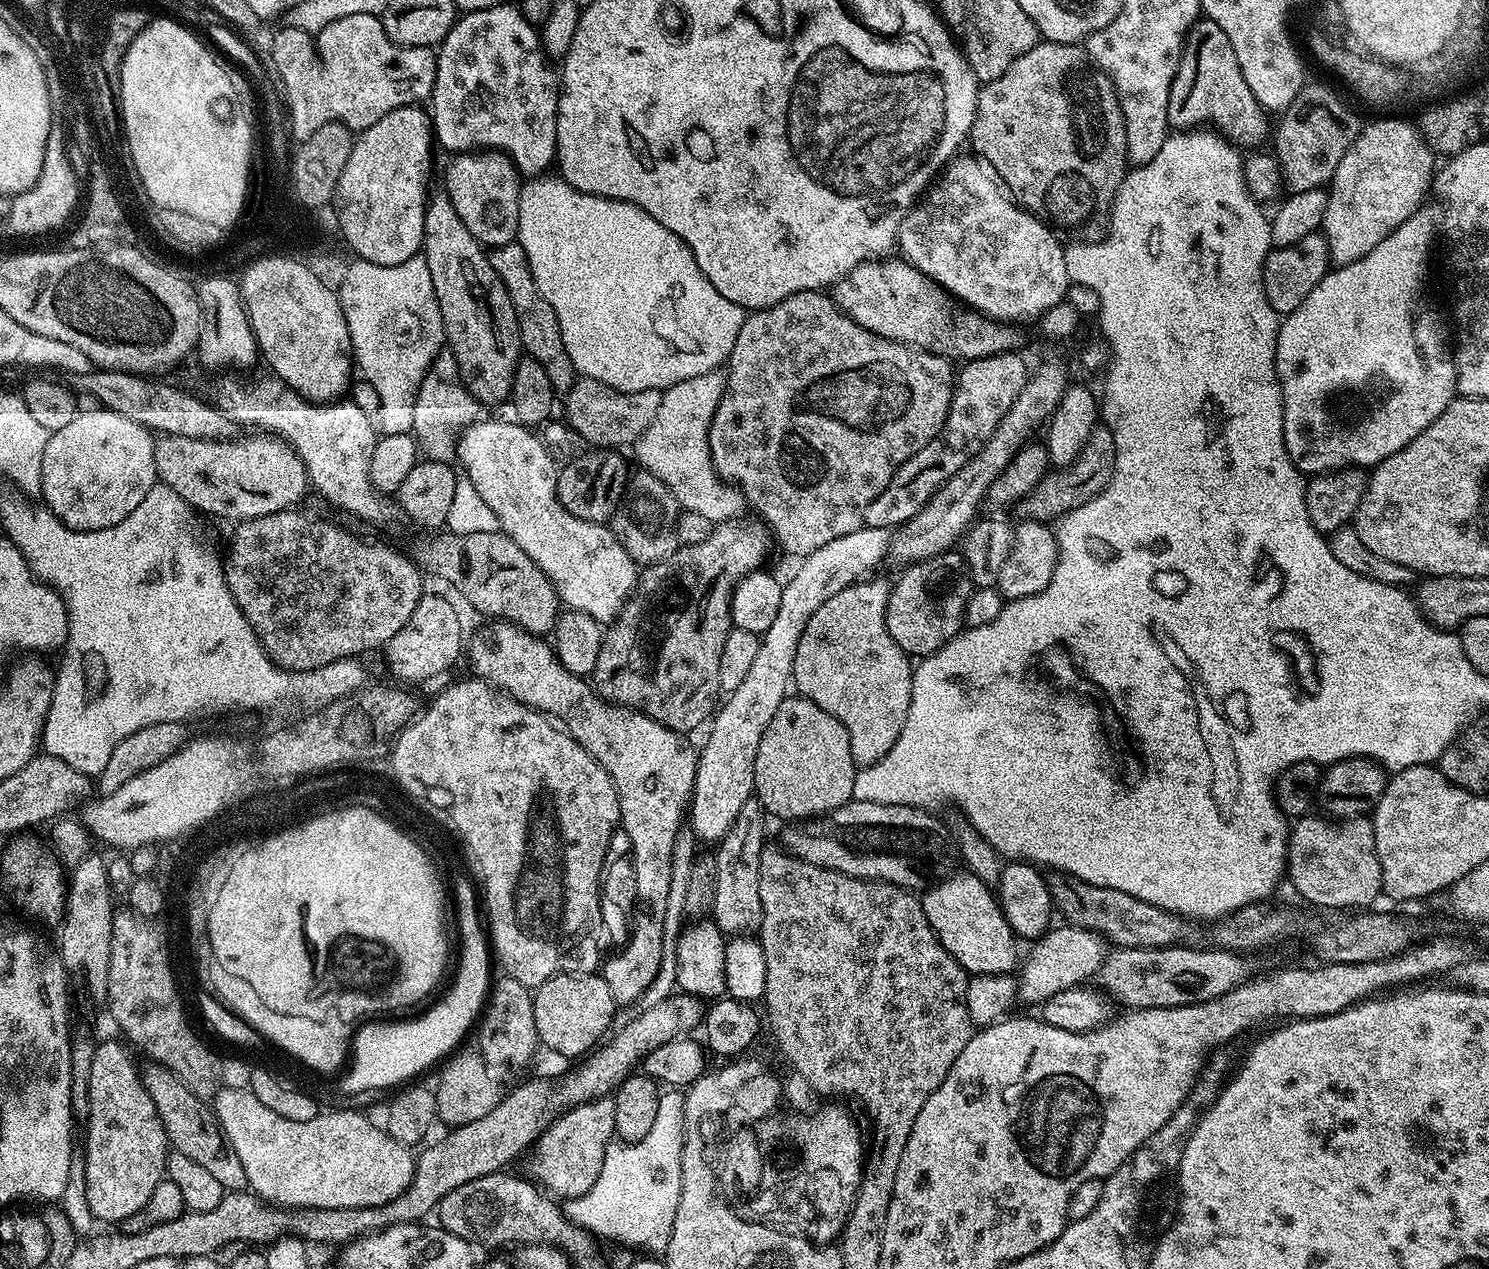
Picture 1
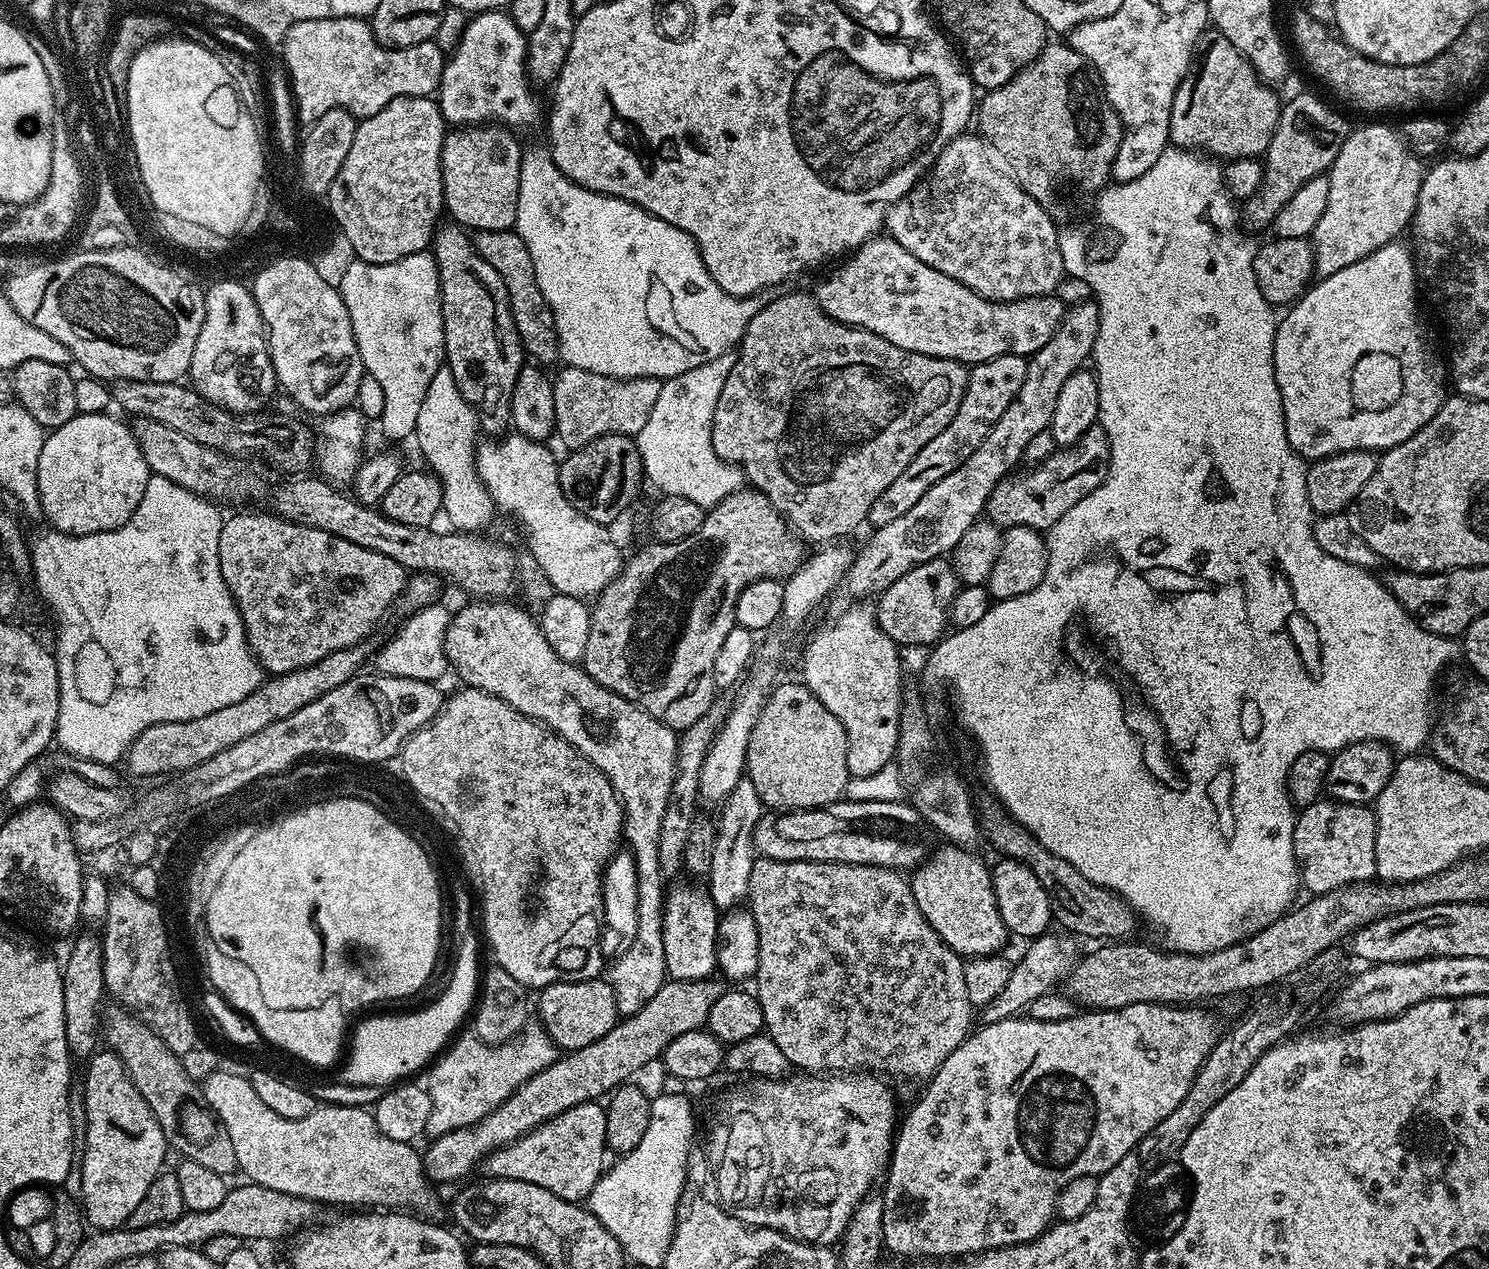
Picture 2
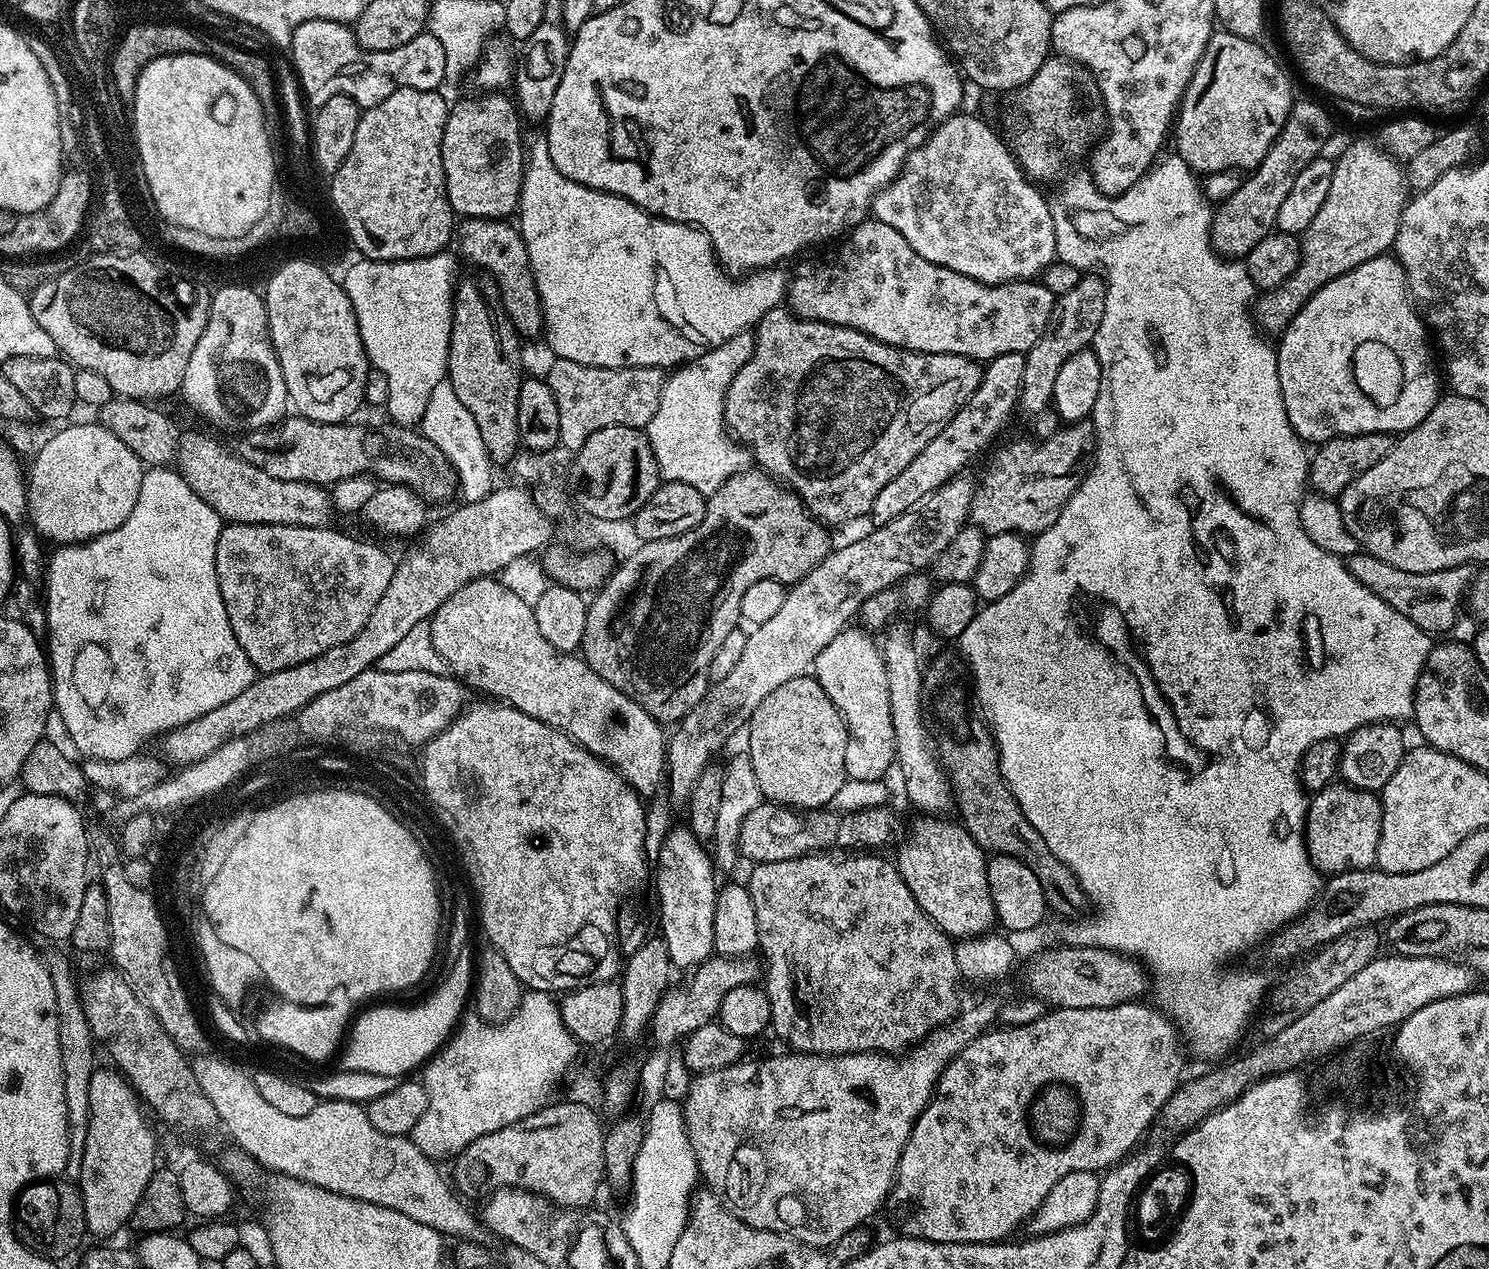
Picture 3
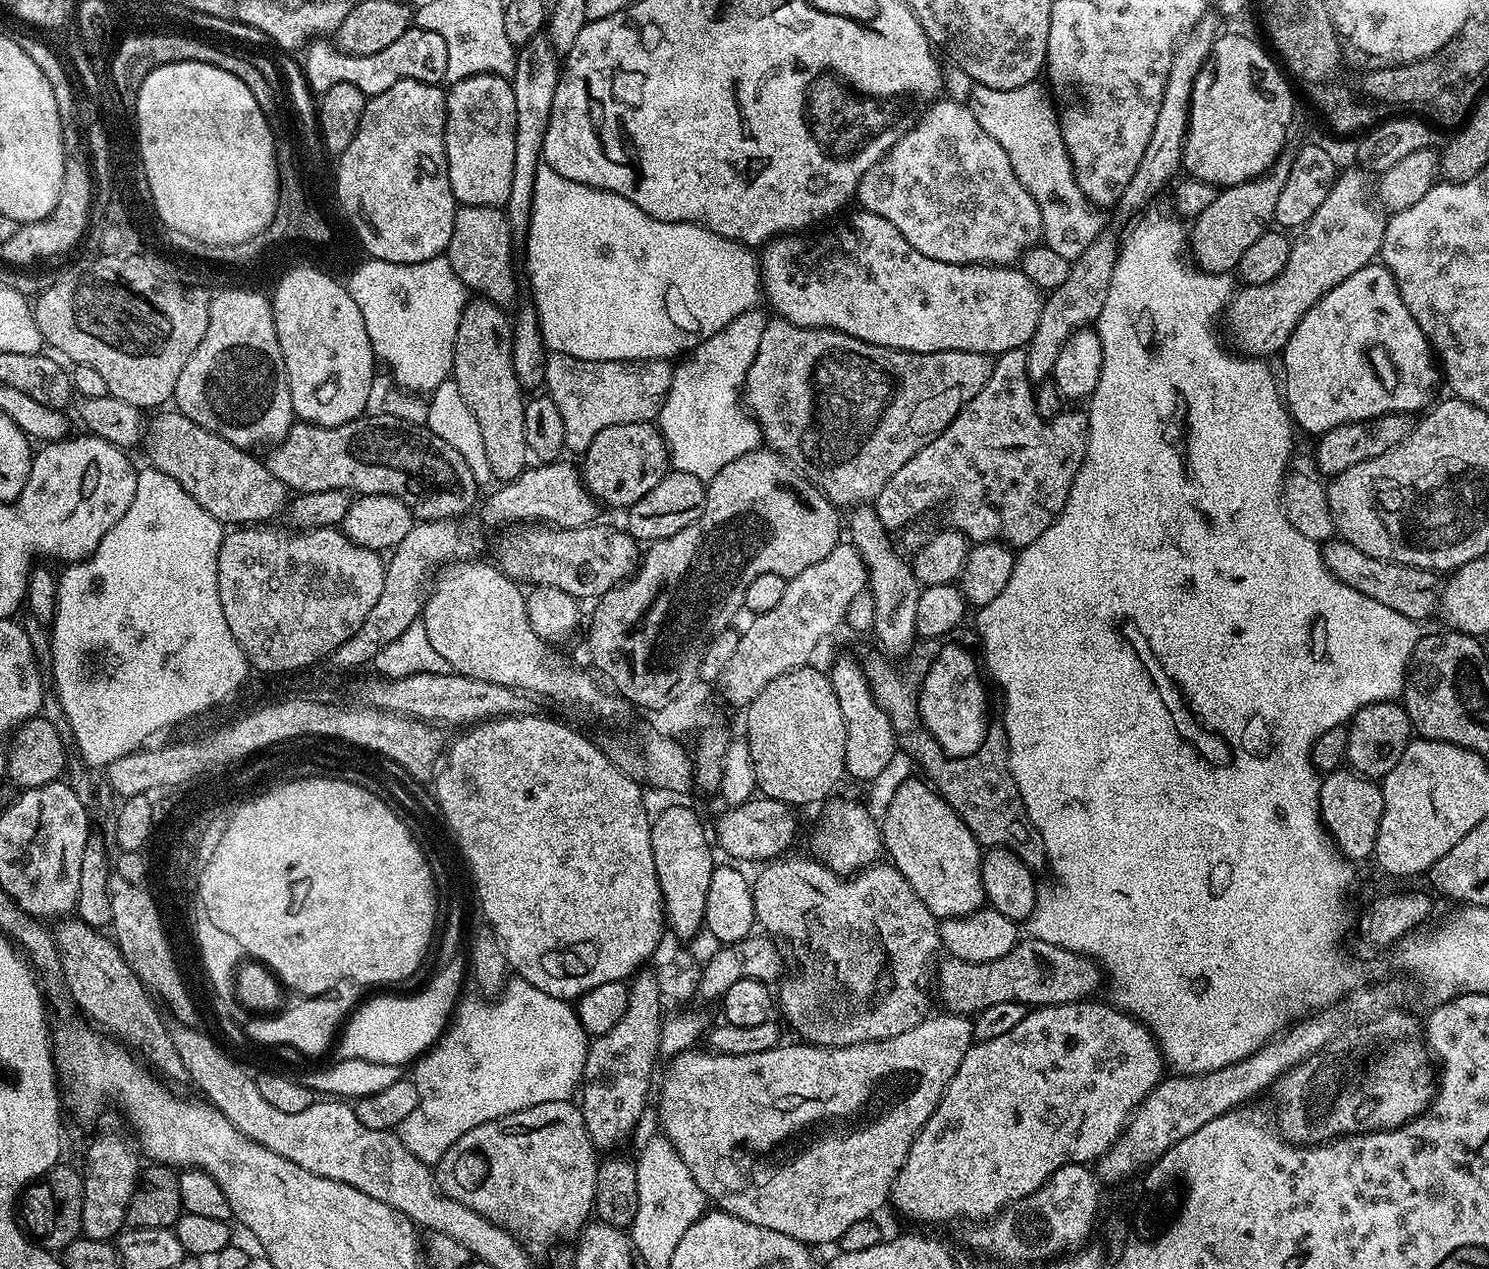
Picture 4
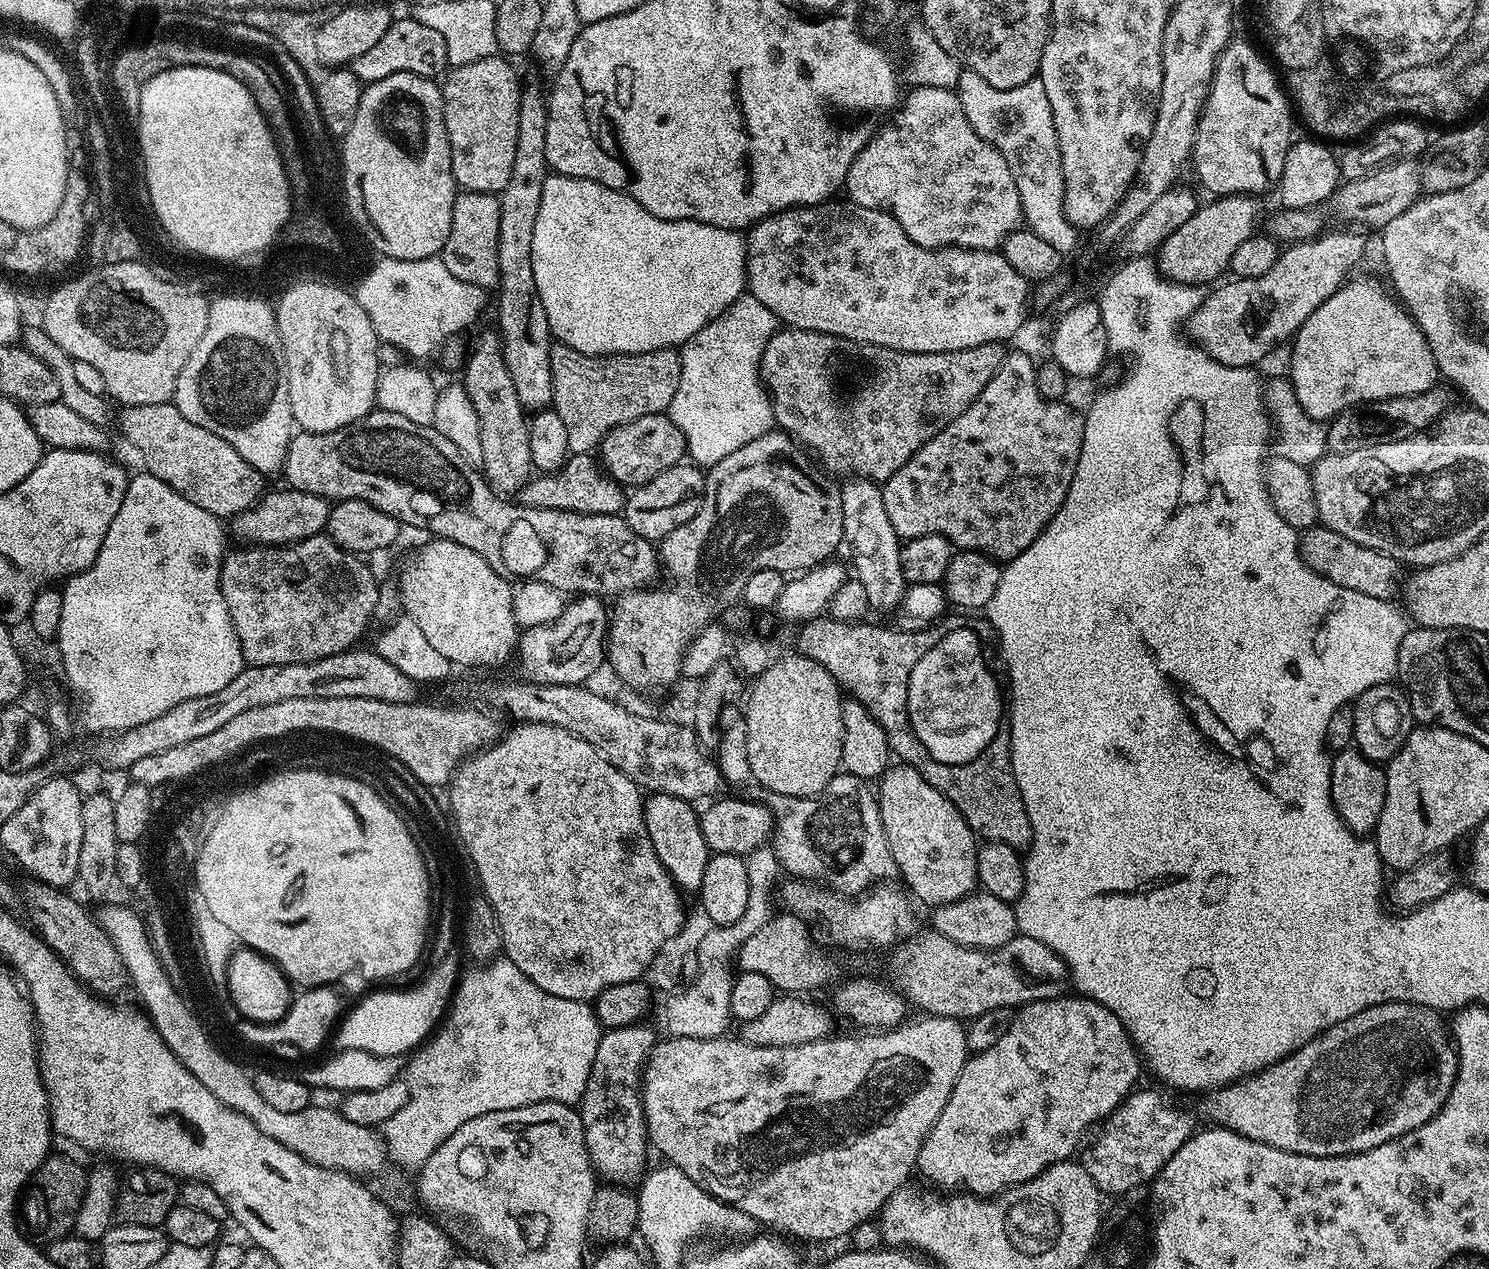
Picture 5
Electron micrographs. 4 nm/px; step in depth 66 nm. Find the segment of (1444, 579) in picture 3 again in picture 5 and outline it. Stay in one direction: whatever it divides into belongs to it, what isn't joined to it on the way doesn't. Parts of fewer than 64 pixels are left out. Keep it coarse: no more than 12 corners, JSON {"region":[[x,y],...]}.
{"region":[[1313,526],[1300,536],[1310,570],[1391,601],[1402,584],[1393,556]]}

